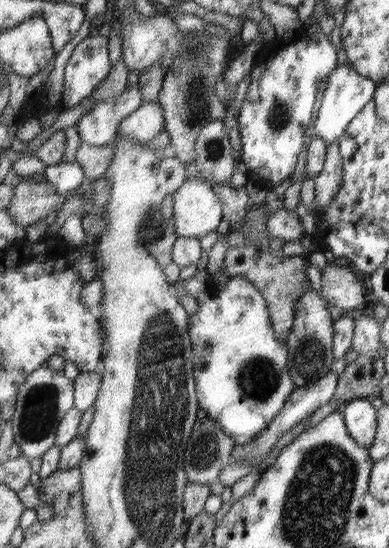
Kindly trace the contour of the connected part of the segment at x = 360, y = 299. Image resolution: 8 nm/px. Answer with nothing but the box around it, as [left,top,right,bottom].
[321,263,365,315]

